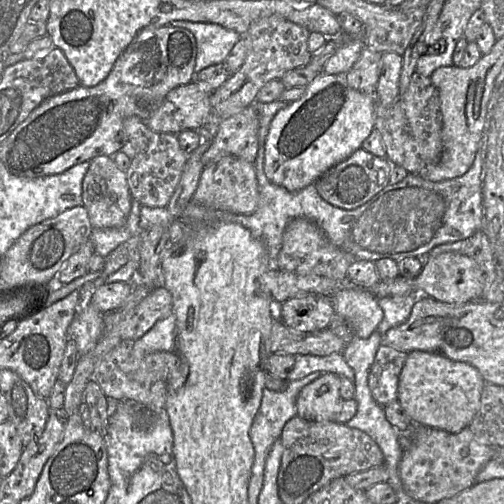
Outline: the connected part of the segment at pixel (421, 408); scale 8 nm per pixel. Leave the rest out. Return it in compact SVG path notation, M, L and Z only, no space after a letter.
M414 350L407 353L401 369L397 401L413 424L457 433L469 426L478 411L484 384L480 372L469 363L439 353Z

